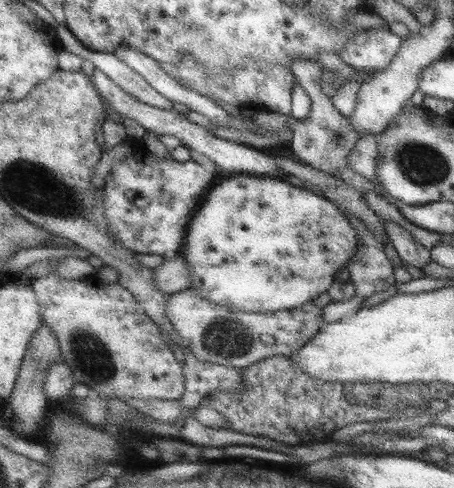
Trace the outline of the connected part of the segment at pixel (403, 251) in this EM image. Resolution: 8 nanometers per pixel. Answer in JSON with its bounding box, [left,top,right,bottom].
[383,219,431,270]

